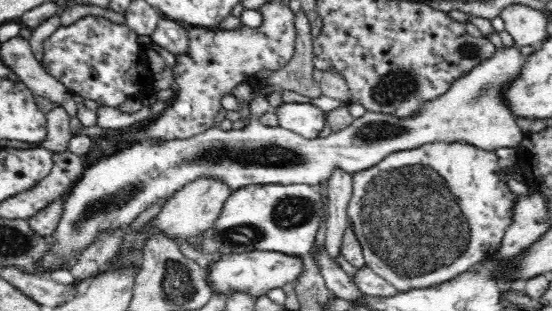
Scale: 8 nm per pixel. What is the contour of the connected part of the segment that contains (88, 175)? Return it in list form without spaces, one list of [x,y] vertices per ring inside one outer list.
[[[517,45],[496,48],[495,53],[485,61],[481,61],[472,70],[456,79],[447,90],[447,93],[432,100],[424,101],[413,117],[398,117],[391,113],[366,112],[359,117],[347,129],[341,129],[339,133],[331,133],[326,138],[305,139],[288,129],[280,126],[265,126],[261,124],[264,113],[271,111],[267,96],[256,96],[250,101],[250,121],[241,129],[221,130],[213,127],[203,133],[189,139],[168,140],[163,145],[148,145],[146,142],[134,142],[130,148],[109,156],[96,164],[91,165],[82,173],[81,179],[73,185],[65,198],[65,213],[61,217],[59,227],[52,234],[55,236],[53,251],[45,253],[43,257],[43,270],[51,275],[63,266],[69,267],[75,263],[75,253],[85,249],[92,243],[93,238],[108,229],[127,227],[133,219],[148,205],[161,198],[171,197],[178,189],[199,176],[217,176],[231,189],[236,190],[246,185],[318,185],[321,179],[330,176],[333,168],[341,166],[349,175],[361,172],[372,165],[379,163],[389,154],[405,149],[417,149],[421,145],[431,143],[457,143],[464,142],[488,152],[495,152],[501,148],[514,148],[517,150],[525,133],[516,126],[516,115],[505,100],[505,89],[521,77],[521,69],[525,67],[527,56],[523,55]]]

